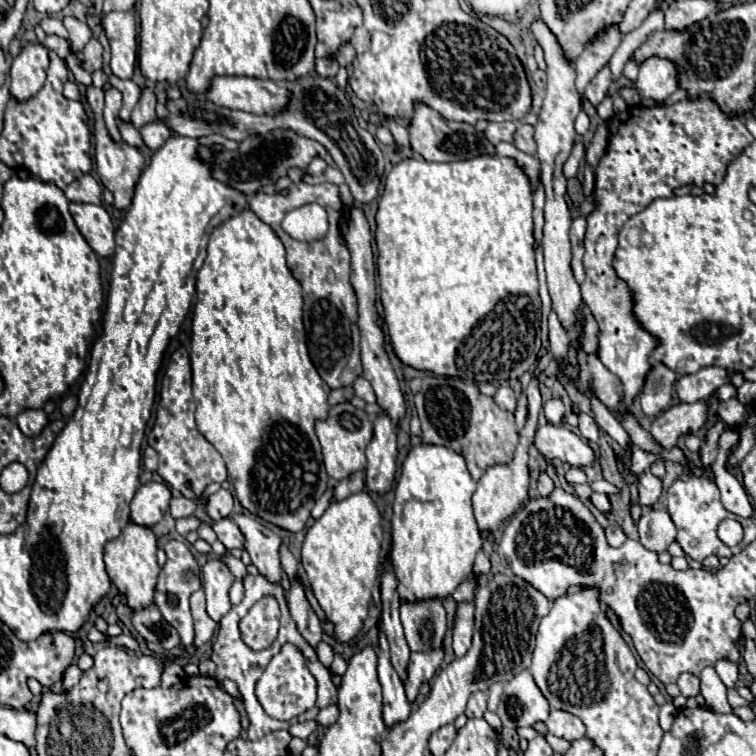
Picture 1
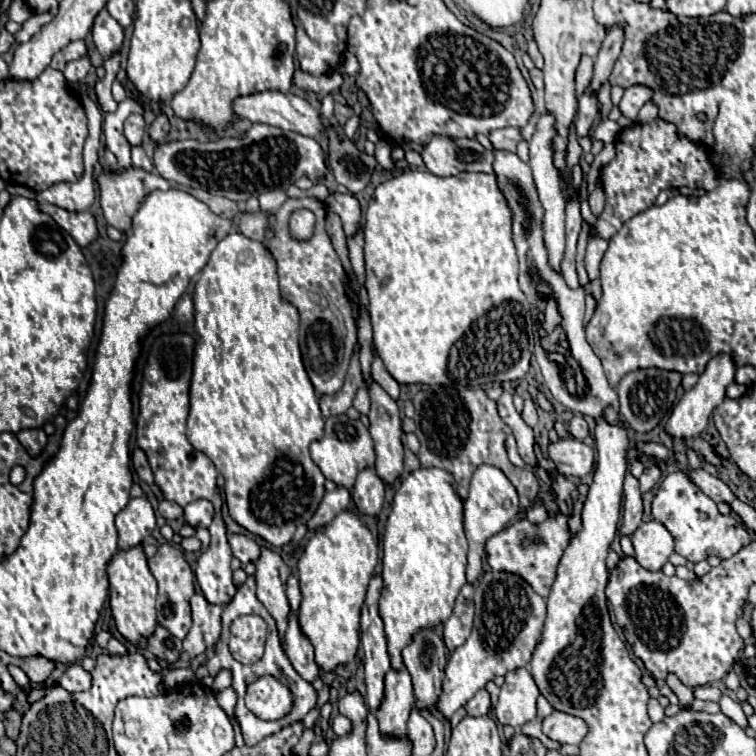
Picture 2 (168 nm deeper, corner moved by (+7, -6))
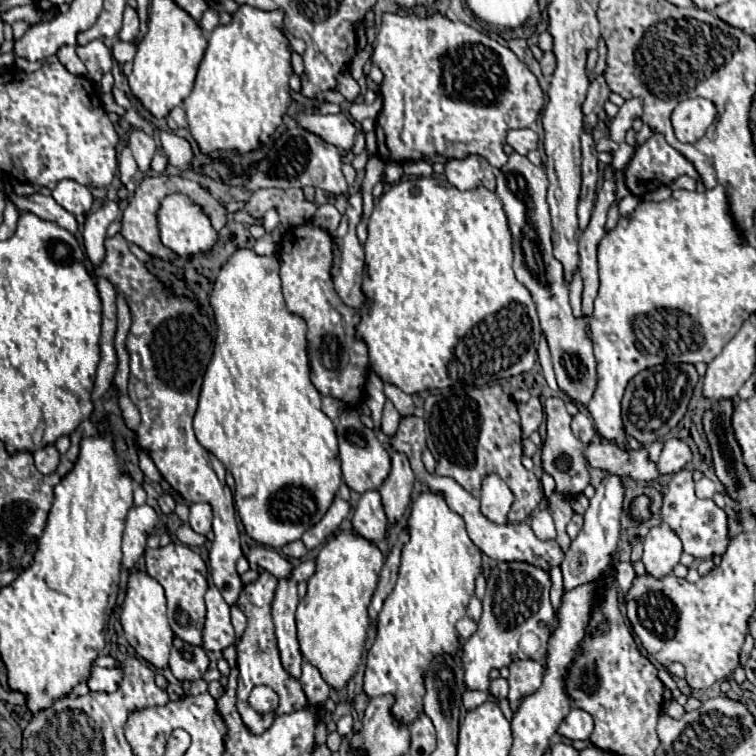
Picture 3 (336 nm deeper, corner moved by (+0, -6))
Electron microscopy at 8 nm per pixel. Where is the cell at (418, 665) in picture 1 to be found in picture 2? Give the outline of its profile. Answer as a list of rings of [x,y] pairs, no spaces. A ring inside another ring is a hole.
[[[406,669],[388,671],[384,679],[384,701],[374,713],[384,737],[406,737],[406,721],[412,711],[412,703],[414,689],[410,673]]]

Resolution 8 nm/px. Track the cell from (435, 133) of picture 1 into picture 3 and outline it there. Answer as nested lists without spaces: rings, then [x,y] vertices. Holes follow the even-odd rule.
[[[467,155],[463,159],[449,157],[445,163],[445,177],[457,189],[475,189],[485,185],[487,189],[495,189],[495,175],[491,163],[481,155]]]

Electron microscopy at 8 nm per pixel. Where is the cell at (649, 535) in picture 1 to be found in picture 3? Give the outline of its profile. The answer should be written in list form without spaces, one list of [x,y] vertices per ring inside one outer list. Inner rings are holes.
[[[669,525],[653,527],[645,537],[645,549],[643,549],[643,563],[649,575],[653,577],[665,577],[673,571],[673,567],[679,563],[679,557],[683,553],[681,539],[671,531]]]

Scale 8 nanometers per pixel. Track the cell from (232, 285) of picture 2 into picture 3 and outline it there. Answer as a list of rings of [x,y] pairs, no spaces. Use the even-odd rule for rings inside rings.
[[[239,247],[221,267],[209,303],[213,307],[215,313],[215,323],[217,323],[217,337],[215,337],[215,349],[213,349],[213,357],[207,365],[205,377],[203,377],[203,387],[201,387],[201,395],[199,395],[199,407],[193,417],[193,429],[197,441],[211,451],[223,465],[225,469],[231,473],[235,480],[234,489],[234,505],[237,515],[241,517],[245,531],[261,545],[273,547],[273,549],[281,549],[283,545],[299,539],[309,527],[313,527],[317,521],[321,521],[321,517],[327,513],[339,485],[341,485],[341,469],[339,469],[339,459],[335,457],[337,453],[337,437],[335,437],[335,427],[331,423],[331,419],[321,411],[321,395],[319,391],[313,387],[311,379],[309,379],[309,365],[307,365],[307,326],[303,317],[291,313],[285,307],[283,295],[281,295],[281,277],[279,277],[279,259],[275,255],[257,255],[253,249],[247,247]]]

